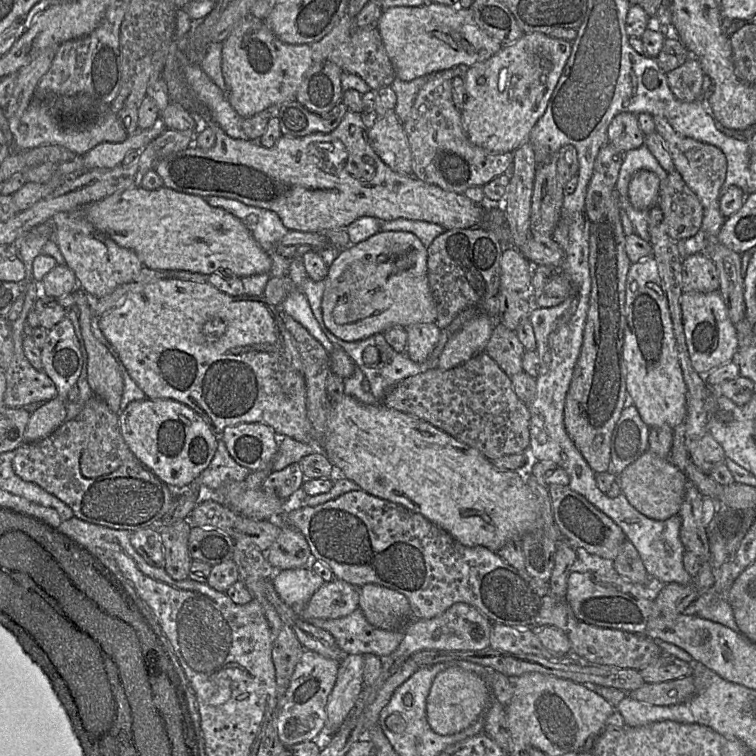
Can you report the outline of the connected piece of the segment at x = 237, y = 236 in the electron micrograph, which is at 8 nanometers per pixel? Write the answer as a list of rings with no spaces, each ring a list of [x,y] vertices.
[[[164,185],[156,190],[142,187],[116,192],[81,208],[86,219],[119,246],[133,250],[143,265],[153,270],[188,271],[210,276],[230,273],[245,277],[269,274],[272,259],[253,238],[247,226],[222,208],[210,206],[205,198],[178,192]]]

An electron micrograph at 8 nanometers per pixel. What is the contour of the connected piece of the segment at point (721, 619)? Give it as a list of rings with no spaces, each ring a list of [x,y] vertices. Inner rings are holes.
[[[713,586],[705,594],[693,601],[683,613],[699,616],[722,624],[735,632],[740,632],[726,596],[713,592]]]

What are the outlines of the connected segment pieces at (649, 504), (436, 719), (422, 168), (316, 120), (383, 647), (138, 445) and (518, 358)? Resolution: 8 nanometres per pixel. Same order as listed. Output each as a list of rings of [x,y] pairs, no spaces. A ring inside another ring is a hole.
[[[648,449],[628,465],[619,474],[618,479],[622,493],[628,502],[641,514],[654,520],[666,520],[678,514],[688,480],[686,474],[669,458],[658,457]]]
[[[450,666],[434,678],[426,700],[426,717],[431,729],[439,735],[453,735],[469,727],[480,715],[490,690],[474,672]]]
[[[433,75],[418,92],[403,127],[412,153],[412,175],[443,190],[464,194],[468,188],[483,187],[505,173],[512,167],[513,152],[493,153],[468,139],[461,112],[453,103],[452,79]]]
[[[296,100],[288,101],[278,108],[281,133],[290,137],[330,133],[340,124],[347,111],[348,108],[343,102],[338,102],[328,112],[317,114]]]
[[[359,607],[342,618],[312,619],[307,622],[328,631],[343,656],[371,653],[382,658],[395,651],[405,636],[404,630],[387,631],[372,626]]]
[[[148,398],[132,401],[118,417],[121,435],[131,452],[173,490],[194,484],[217,450],[218,435],[199,414],[178,401]]]
[[[496,323],[485,352],[498,364],[498,366],[511,377],[521,371],[524,346],[517,337],[515,330]]]

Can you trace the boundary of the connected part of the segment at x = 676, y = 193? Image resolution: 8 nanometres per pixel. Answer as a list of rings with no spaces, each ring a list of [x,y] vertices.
[[[676,170],[660,181],[657,206],[663,213],[667,234],[675,242],[690,238],[700,230],[702,205]]]

